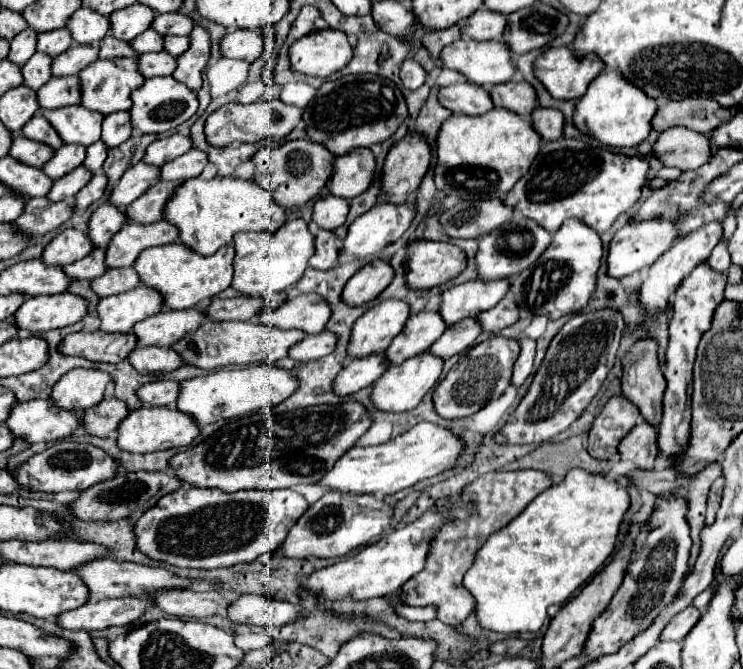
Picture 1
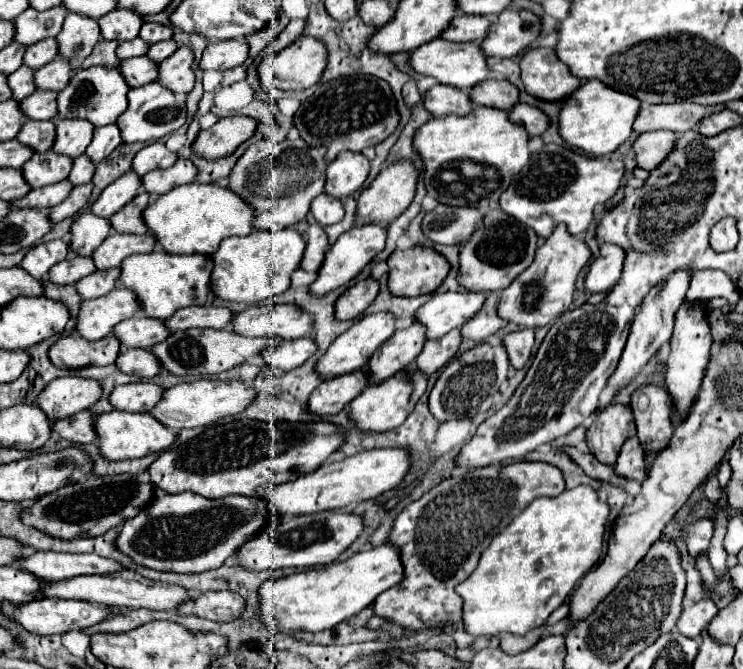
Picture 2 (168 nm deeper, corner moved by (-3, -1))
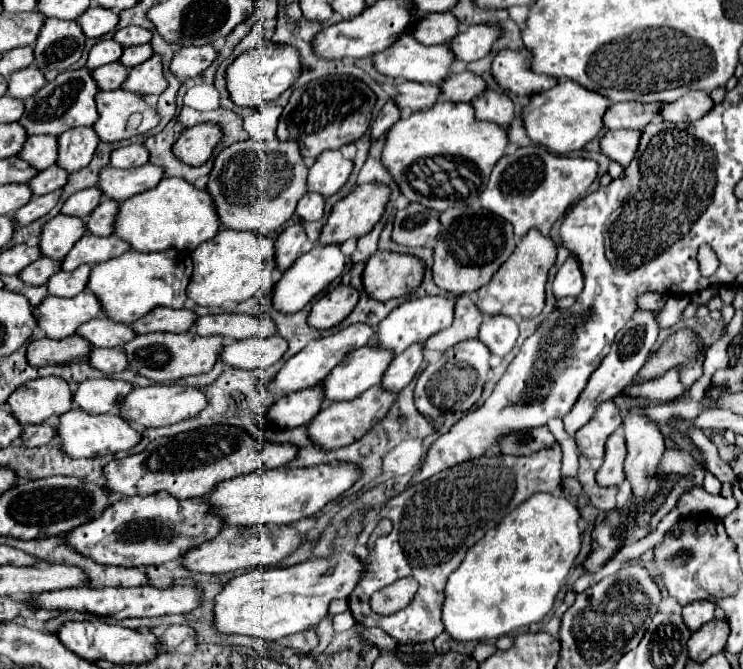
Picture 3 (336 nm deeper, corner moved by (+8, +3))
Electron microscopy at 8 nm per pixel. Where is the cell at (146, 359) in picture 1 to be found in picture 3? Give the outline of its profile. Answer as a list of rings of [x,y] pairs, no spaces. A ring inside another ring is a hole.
[[[92,348],[88,364],[104,374],[114,374],[114,372],[122,372],[128,366],[128,360],[124,356],[122,350],[118,348]]]

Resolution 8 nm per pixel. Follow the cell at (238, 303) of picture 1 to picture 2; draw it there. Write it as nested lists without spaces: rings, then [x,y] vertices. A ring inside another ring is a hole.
[[[191,306],[181,308],[175,312],[171,320],[167,320],[167,328],[175,330],[189,330],[189,328],[227,328],[235,314],[223,306]]]

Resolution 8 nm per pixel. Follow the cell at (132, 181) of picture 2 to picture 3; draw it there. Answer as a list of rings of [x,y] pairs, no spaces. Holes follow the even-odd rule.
[[[88,188],[84,192],[76,192],[64,202],[60,212],[66,216],[76,216],[76,218],[86,220],[90,216],[90,212],[98,206],[100,198],[102,198],[102,192],[98,188]]]

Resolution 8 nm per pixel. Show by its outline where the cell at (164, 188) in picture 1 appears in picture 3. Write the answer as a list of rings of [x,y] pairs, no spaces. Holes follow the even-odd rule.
[[[102,198],[102,202],[94,208],[94,212],[90,214],[90,218],[86,222],[88,232],[94,234],[94,236],[112,234],[112,222],[114,222],[116,212],[118,212],[118,202]]]

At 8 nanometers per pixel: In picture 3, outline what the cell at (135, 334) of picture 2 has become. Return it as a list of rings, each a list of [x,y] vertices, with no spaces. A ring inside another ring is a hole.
[[[98,316],[94,320],[84,322],[76,330],[76,334],[84,336],[94,348],[124,346],[128,340],[132,340],[136,336],[126,324],[116,324],[114,320],[108,320],[106,316]]]

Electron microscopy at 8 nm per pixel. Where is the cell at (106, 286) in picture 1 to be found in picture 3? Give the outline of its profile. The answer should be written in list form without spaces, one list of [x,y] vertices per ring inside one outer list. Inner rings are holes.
[[[82,264],[80,268],[72,270],[72,272],[56,272],[48,282],[48,294],[50,296],[58,296],[58,298],[72,298],[76,294],[80,294],[82,290],[86,290],[86,282],[90,276],[90,266]]]

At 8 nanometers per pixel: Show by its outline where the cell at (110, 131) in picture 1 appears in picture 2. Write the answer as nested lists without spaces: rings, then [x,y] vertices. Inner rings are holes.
[[[107,124],[107,126],[99,126],[93,132],[93,142],[87,148],[87,156],[93,162],[99,162],[103,158],[107,158],[119,144],[121,144],[121,132],[117,124]]]

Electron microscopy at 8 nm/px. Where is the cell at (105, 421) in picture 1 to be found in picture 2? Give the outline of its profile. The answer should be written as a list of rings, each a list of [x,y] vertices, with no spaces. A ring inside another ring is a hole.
[[[83,410],[75,416],[57,420],[53,424],[53,430],[75,444],[87,444],[87,442],[95,442],[97,434],[95,434],[95,414],[91,410]]]

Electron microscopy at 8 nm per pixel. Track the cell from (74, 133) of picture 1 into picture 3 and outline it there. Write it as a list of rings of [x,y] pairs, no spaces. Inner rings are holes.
[[[28,136],[16,156],[38,172],[46,170],[56,162],[56,136]]]

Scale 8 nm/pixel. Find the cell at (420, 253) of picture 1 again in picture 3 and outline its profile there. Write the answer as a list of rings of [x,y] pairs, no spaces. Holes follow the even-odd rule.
[[[376,252],[364,266],[362,284],[372,300],[388,302],[414,292],[424,278],[424,262],[410,254]]]

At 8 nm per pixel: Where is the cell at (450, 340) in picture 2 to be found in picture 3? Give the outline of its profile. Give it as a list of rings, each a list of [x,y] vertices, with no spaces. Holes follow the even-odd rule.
[[[414,344],[412,348],[408,348],[408,352],[402,352],[390,362],[388,370],[382,376],[380,386],[388,392],[400,392],[410,384],[420,364],[422,364],[422,344]]]

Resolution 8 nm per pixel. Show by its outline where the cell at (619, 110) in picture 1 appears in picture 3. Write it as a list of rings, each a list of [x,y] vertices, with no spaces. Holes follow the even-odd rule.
[[[560,80],[554,88],[530,98],[530,104],[522,110],[522,124],[534,144],[542,144],[554,154],[566,154],[572,150],[582,150],[602,130],[606,106],[608,100],[596,96],[596,92],[580,88],[580,84],[572,80]]]

